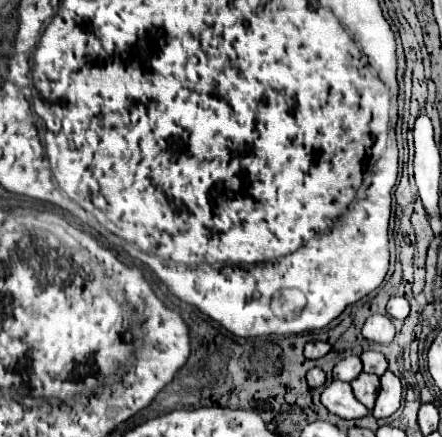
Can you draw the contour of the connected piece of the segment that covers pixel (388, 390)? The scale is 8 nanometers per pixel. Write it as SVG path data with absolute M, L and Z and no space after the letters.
M385 371L381 375L381 389L377 395L375 409L373 409L373 417L383 419L383 417L393 415L399 409L401 391L403 391L403 387L401 387L399 377L395 377L391 371Z

